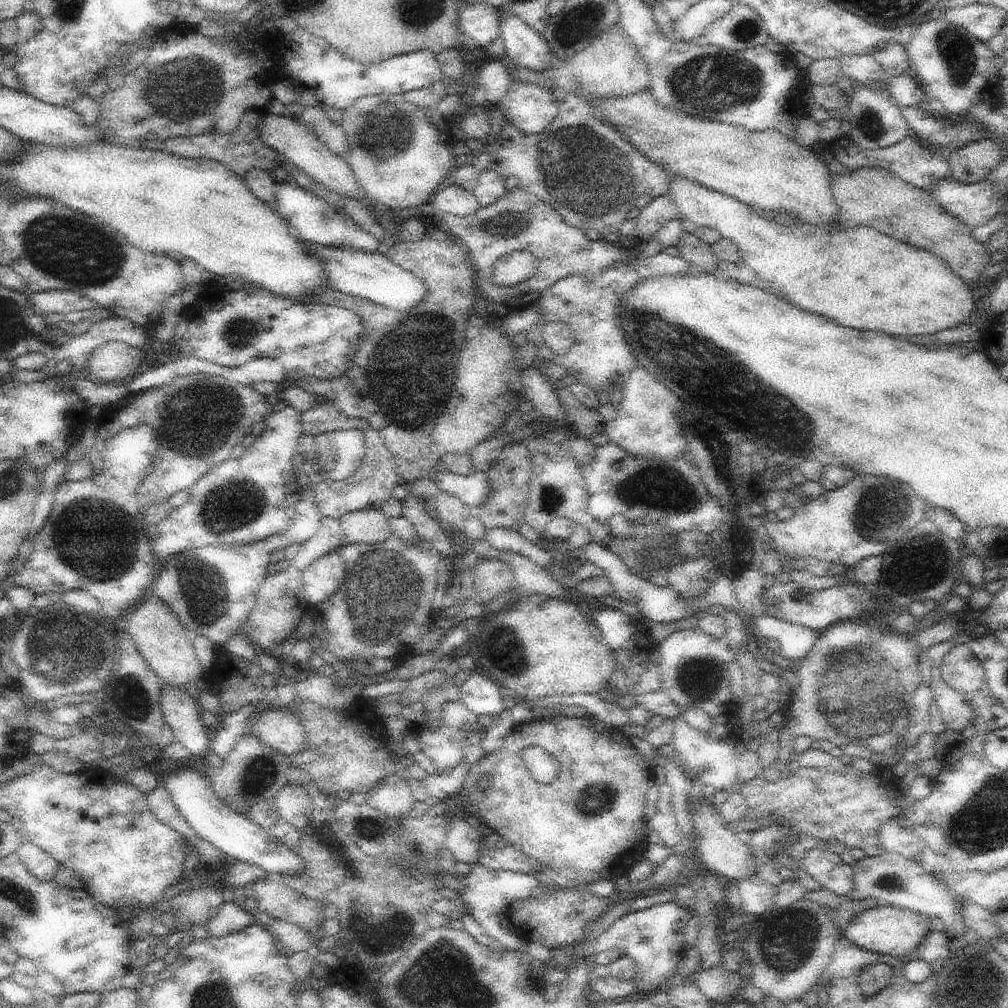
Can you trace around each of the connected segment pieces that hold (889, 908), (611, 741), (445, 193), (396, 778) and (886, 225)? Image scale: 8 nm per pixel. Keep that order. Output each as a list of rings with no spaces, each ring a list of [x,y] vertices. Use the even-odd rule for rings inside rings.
[[[881,905],[865,910],[849,922],[843,936],[863,950],[892,957],[906,956],[916,951],[918,946],[931,932],[931,919],[920,912],[899,908],[893,905]]]
[[[558,714],[558,716],[552,716],[552,718],[545,720],[540,720],[535,716],[532,722],[516,724],[514,732],[506,736],[500,750],[485,754],[482,760],[478,760],[478,762],[474,764],[474,768],[470,768],[468,774],[465,776],[462,790],[464,790],[464,792],[468,794],[468,798],[478,806],[478,812],[480,812],[483,826],[495,830],[495,833],[503,836],[513,848],[524,852],[524,854],[530,856],[530,858],[534,858],[534,860],[538,860],[540,864],[553,869],[560,876],[565,876],[571,880],[579,880],[582,883],[603,881],[609,886],[612,886],[615,882],[618,882],[620,878],[628,877],[632,866],[634,866],[636,862],[643,860],[645,858],[644,854],[647,854],[648,844],[651,839],[648,838],[649,835],[647,834],[649,826],[644,809],[647,804],[647,792],[654,785],[655,772],[653,765],[638,754],[638,751],[631,743],[630,737],[620,728],[605,724],[598,720],[598,718],[592,716],[576,718],[576,716],[562,716],[562,714]],[[526,746],[540,746],[540,748],[544,748],[544,750],[548,751],[549,754],[552,754],[552,756],[556,758],[560,766],[560,771],[558,779],[555,782],[552,782],[552,784],[541,784],[534,779],[530,770],[528,770],[522,762],[522,750],[524,750]],[[484,776],[488,777],[490,782],[485,789],[482,789],[478,787],[478,781]]]
[[[455,183],[444,190],[437,190],[430,202],[434,204],[437,212],[464,217],[475,214],[481,208],[474,192],[465,190]]]
[[[400,772],[384,778],[367,796],[367,803],[386,817],[401,819],[402,816],[413,814],[415,804],[411,788]]]
[[[858,168],[841,175],[832,173],[832,195],[840,210],[840,228],[874,228],[887,236],[932,252],[962,280],[973,286],[980,284],[980,276],[991,262],[988,246],[978,242],[974,232],[962,220],[947,212],[928,190],[916,188],[882,168]]]

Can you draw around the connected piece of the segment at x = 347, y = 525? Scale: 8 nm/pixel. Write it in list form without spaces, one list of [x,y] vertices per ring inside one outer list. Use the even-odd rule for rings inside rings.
[[[381,509],[348,512],[340,518],[339,522],[344,534],[344,543],[376,544],[376,542],[384,542],[391,533],[394,533],[394,530],[390,528],[388,517]]]

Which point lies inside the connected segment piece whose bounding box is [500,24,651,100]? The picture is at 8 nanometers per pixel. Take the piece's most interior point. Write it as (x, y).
(612, 66)

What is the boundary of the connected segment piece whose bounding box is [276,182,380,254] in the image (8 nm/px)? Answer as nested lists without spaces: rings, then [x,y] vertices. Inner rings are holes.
[[[294,182],[279,183],[276,198],[278,198],[278,212],[297,232],[302,241],[324,244],[324,246],[332,246],[332,248],[352,246],[358,250],[366,250],[370,254],[378,251],[380,241],[366,232],[364,228],[357,226],[345,209],[338,210],[338,208],[330,206],[328,202],[320,200],[316,194],[300,188]]]

